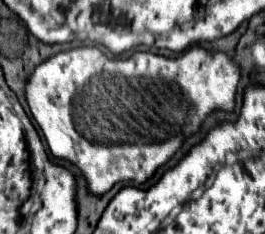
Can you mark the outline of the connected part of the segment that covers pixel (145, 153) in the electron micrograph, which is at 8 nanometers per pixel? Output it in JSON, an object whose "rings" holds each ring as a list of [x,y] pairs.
{"rings":[[[83,46],[61,52],[35,66],[25,82],[25,98],[31,118],[41,128],[51,154],[73,162],[81,170],[89,194],[103,196],[119,182],[145,184],[173,158],[185,138],[199,132],[209,114],[215,110],[233,112],[239,78],[241,66],[233,58],[199,46],[189,48],[177,58],[165,58],[153,52],[135,52],[125,60],[119,58],[113,62],[99,48]]]}

